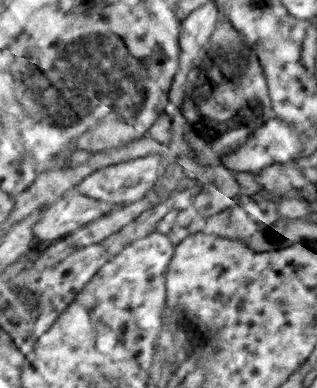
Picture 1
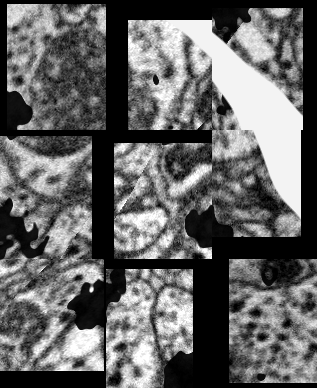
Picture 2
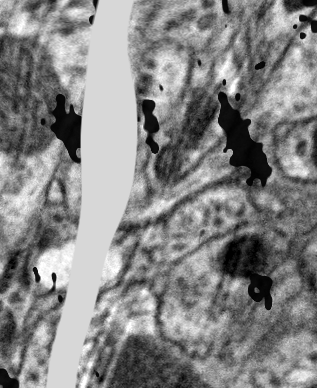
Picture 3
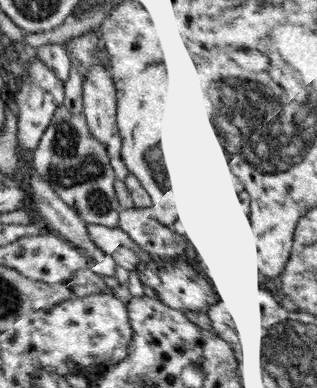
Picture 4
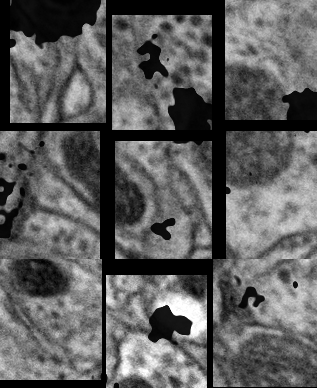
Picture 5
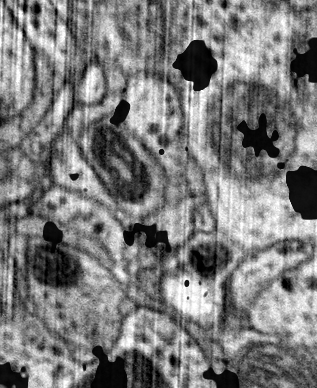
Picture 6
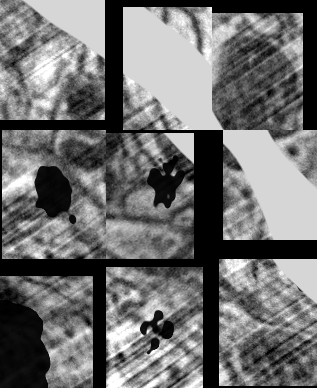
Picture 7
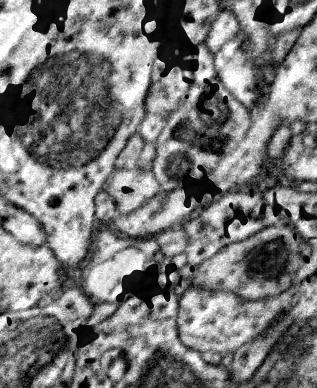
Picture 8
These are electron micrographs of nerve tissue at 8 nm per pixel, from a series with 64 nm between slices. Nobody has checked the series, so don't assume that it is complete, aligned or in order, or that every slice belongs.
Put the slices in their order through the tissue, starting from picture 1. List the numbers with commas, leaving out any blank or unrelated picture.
1, 2, 7, 4, 8, 3, 5, 6

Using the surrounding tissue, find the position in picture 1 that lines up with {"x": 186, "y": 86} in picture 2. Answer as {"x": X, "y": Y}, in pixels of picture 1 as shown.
{"x": 176, "y": 77}

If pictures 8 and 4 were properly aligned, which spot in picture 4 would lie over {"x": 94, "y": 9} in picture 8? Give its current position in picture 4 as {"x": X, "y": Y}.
{"x": 210, "y": 38}

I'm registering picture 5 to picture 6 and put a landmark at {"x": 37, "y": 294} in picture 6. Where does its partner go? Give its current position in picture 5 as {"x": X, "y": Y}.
{"x": 32, "y": 306}

